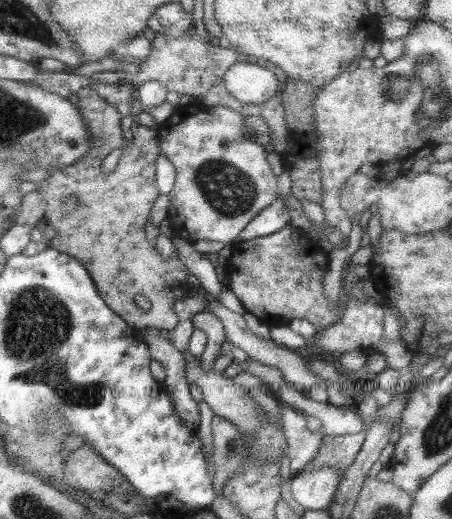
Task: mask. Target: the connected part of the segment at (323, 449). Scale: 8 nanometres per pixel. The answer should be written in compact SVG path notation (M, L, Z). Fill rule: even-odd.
M306 416L305 421L306 429L310 433L320 433L322 440L316 454L312 456L312 460L308 461L302 472L311 473L316 469L330 467L336 471L337 479L340 481L362 445L364 431L352 435L329 436L320 430L318 419Z

